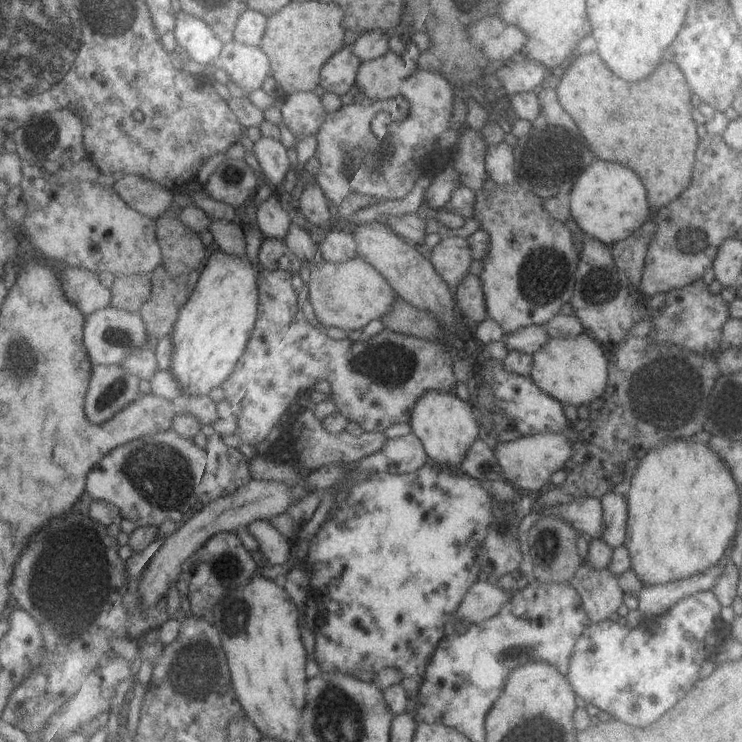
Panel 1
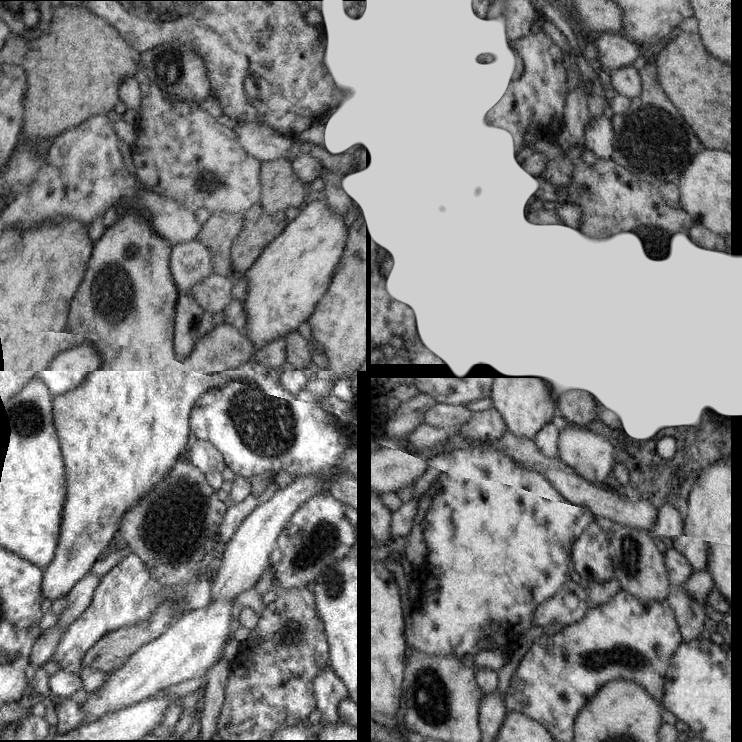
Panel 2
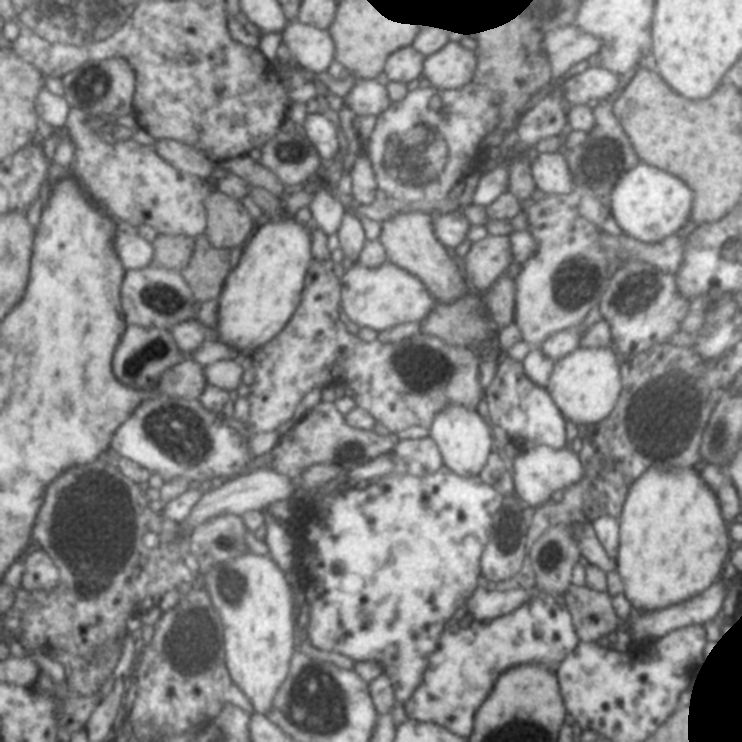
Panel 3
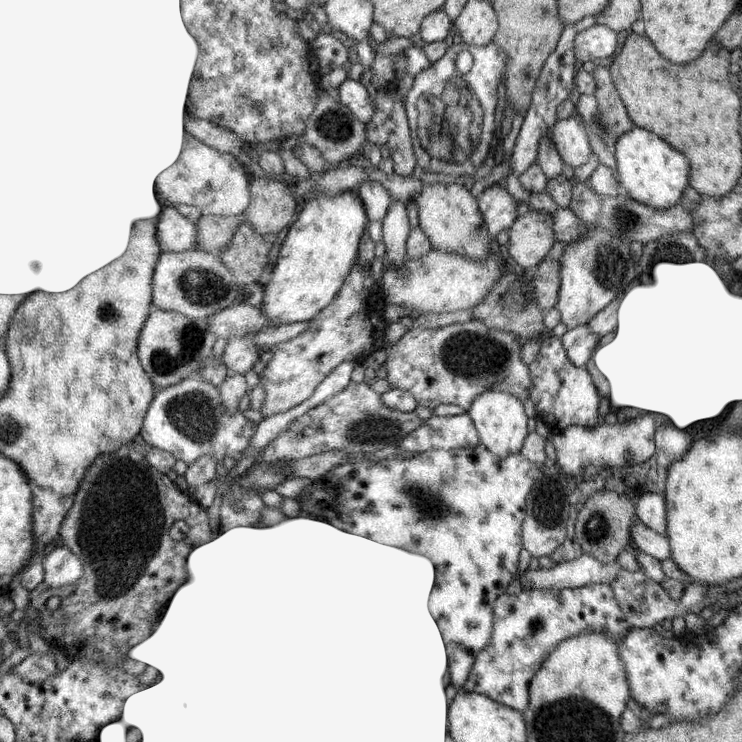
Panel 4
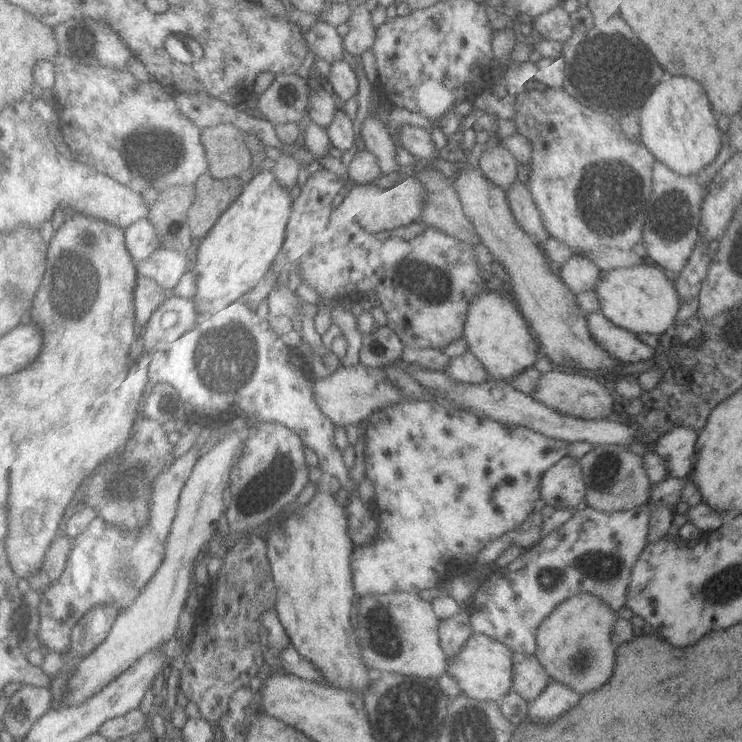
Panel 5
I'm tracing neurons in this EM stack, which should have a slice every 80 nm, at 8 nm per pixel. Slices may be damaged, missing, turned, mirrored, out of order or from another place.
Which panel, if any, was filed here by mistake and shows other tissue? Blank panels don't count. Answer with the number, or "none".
none

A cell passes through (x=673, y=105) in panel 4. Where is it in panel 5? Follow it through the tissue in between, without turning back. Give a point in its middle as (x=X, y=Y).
(x=705, y=29)

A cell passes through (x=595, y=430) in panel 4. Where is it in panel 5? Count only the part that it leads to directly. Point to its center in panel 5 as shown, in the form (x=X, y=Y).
(x=578, y=397)

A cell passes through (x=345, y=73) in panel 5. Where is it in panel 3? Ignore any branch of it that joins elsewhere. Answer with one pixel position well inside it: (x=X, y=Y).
(x=320, y=131)

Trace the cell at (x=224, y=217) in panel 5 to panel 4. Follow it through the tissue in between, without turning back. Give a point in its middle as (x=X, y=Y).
(x=319, y=254)

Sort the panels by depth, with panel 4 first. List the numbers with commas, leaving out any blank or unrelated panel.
4, 3, 1, 2, 5

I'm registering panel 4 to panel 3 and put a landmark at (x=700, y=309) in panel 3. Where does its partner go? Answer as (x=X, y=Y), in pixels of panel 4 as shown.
(x=734, y=278)

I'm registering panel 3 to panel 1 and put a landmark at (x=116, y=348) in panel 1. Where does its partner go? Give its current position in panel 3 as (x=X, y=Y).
(x=152, y=307)

